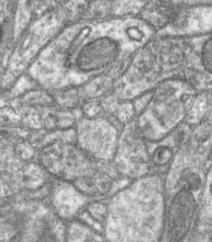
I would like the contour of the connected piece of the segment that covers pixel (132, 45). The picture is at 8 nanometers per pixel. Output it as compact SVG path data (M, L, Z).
M140 16L108 17L100 21L78 20L67 24L28 66L26 73L40 88L55 92L81 87L94 76L106 73L155 38L155 28Z

